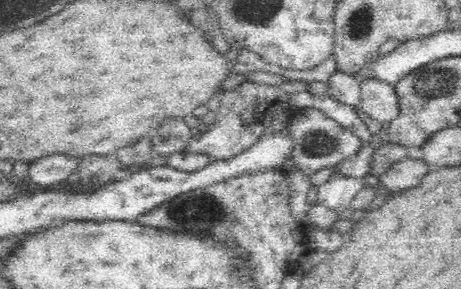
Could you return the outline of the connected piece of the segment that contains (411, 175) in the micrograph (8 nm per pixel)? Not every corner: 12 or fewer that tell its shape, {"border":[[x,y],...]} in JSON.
{"border":[[406,156],[378,177],[390,191],[418,187],[432,171],[424,159]]}

